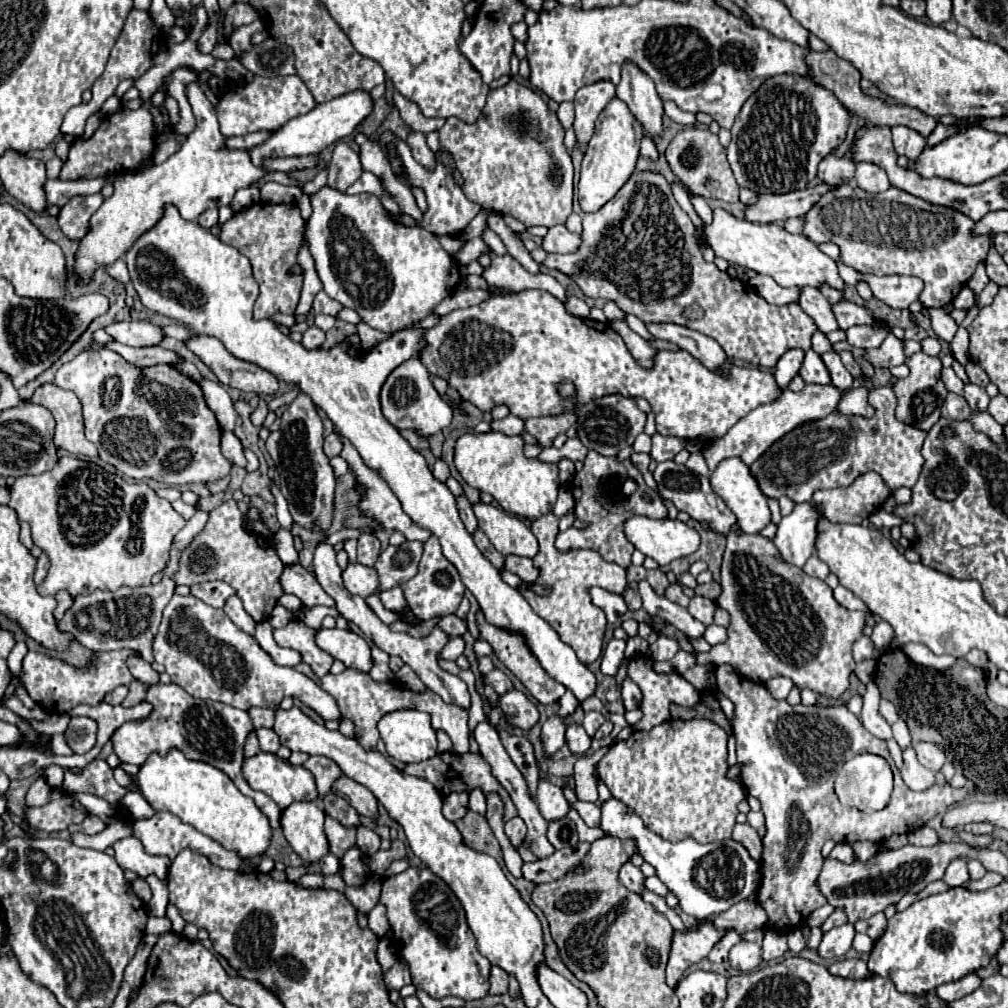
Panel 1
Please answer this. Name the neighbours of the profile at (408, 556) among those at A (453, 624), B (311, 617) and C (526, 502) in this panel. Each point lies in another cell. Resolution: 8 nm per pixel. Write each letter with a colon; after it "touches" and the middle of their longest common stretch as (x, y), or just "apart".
A: apart
B: apart
C: apart

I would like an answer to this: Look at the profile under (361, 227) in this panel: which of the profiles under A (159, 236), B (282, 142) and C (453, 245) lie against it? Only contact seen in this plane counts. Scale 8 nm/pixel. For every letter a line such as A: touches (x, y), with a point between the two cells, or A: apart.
A: touches (400, 329)
B: apart
C: touches (443, 247)

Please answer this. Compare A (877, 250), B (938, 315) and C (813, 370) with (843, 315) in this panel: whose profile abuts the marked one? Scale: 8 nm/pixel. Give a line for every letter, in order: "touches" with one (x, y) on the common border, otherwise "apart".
A: apart
B: apart
C: apart

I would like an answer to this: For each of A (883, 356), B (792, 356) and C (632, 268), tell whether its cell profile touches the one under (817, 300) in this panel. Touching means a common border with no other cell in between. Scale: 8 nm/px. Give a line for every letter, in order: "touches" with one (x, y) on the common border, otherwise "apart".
A: apart
B: apart
C: touches (807, 315)

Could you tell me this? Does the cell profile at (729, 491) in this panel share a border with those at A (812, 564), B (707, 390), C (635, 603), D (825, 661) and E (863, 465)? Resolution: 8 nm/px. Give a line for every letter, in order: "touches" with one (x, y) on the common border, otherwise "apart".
A: apart
B: apart
C: apart
D: touches (745, 531)
E: touches (757, 482)

